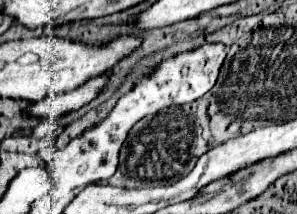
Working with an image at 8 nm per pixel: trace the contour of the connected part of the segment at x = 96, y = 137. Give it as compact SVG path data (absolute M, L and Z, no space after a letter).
M214 43L214 45L202 45L200 49L190 51L190 53L176 55L164 61L150 77L142 79L140 85L134 87L130 93L122 95L116 107L108 113L108 117L100 125L72 139L64 149L52 153L52 161L46 163L50 169L52 187L54 187L52 193L66 195L68 191L82 189L86 185L110 179L118 167L118 151L128 135L128 129L146 115L154 115L172 105L192 103L200 99L202 95L206 95L218 79L218 71L222 67L226 51L228 51L226 45Z

